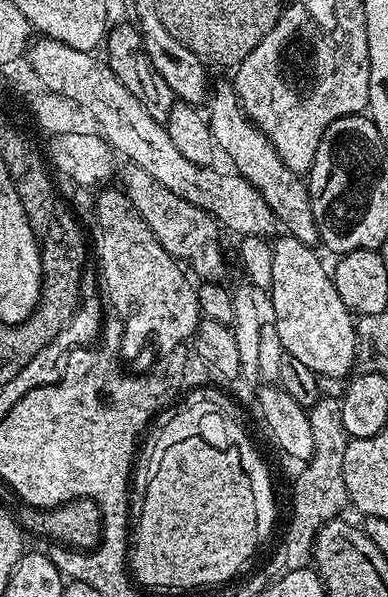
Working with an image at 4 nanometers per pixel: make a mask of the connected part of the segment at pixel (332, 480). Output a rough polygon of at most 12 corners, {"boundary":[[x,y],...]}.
{"boundary":[[341,397],[309,407],[312,456],[267,579],[311,565],[316,535],[347,509]]}

